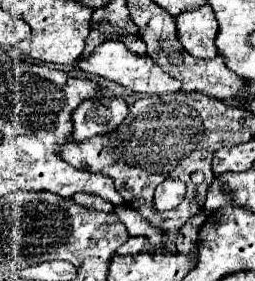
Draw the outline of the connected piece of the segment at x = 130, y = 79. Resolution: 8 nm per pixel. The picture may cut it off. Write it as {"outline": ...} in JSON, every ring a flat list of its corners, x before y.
{"outline":[[105,41,101,43,89,59,81,61,75,65,77,69,83,69,85,73,91,75,99,75,103,79,115,81,119,85,125,85,131,91,143,93,143,95,163,95,163,93,173,93,173,91,181,91,181,81,173,79,171,75,163,73,161,67,157,67,157,63,153,63,151,55,137,55,133,51,129,51,121,41]]}

